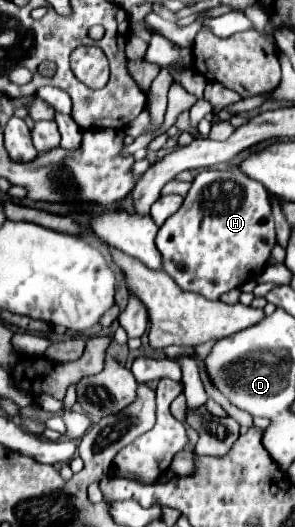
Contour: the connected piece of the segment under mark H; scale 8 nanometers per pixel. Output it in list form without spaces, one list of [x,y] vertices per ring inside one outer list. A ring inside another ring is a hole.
[[[239,168],[233,170],[205,170],[199,172],[191,184],[183,206],[159,228],[157,248],[163,256],[165,272],[183,288],[199,292],[209,300],[219,300],[223,292],[239,288],[247,280],[259,278],[259,272],[267,266],[271,250],[275,246],[275,222],[271,214],[271,198],[261,182],[251,180]]]

